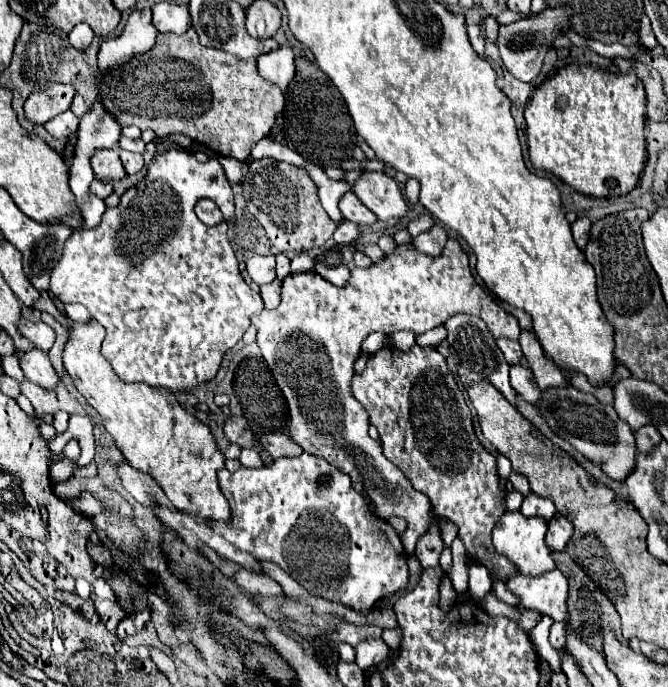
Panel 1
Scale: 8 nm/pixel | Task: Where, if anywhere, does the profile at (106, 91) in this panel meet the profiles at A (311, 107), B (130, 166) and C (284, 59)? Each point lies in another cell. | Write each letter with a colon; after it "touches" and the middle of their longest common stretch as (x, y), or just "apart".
A: touches (284, 101)
B: apart
C: touches (266, 80)

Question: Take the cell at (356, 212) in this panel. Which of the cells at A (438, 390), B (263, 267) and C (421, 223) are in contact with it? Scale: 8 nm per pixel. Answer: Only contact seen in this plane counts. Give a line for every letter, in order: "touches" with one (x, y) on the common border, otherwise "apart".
A: apart
B: apart
C: apart

